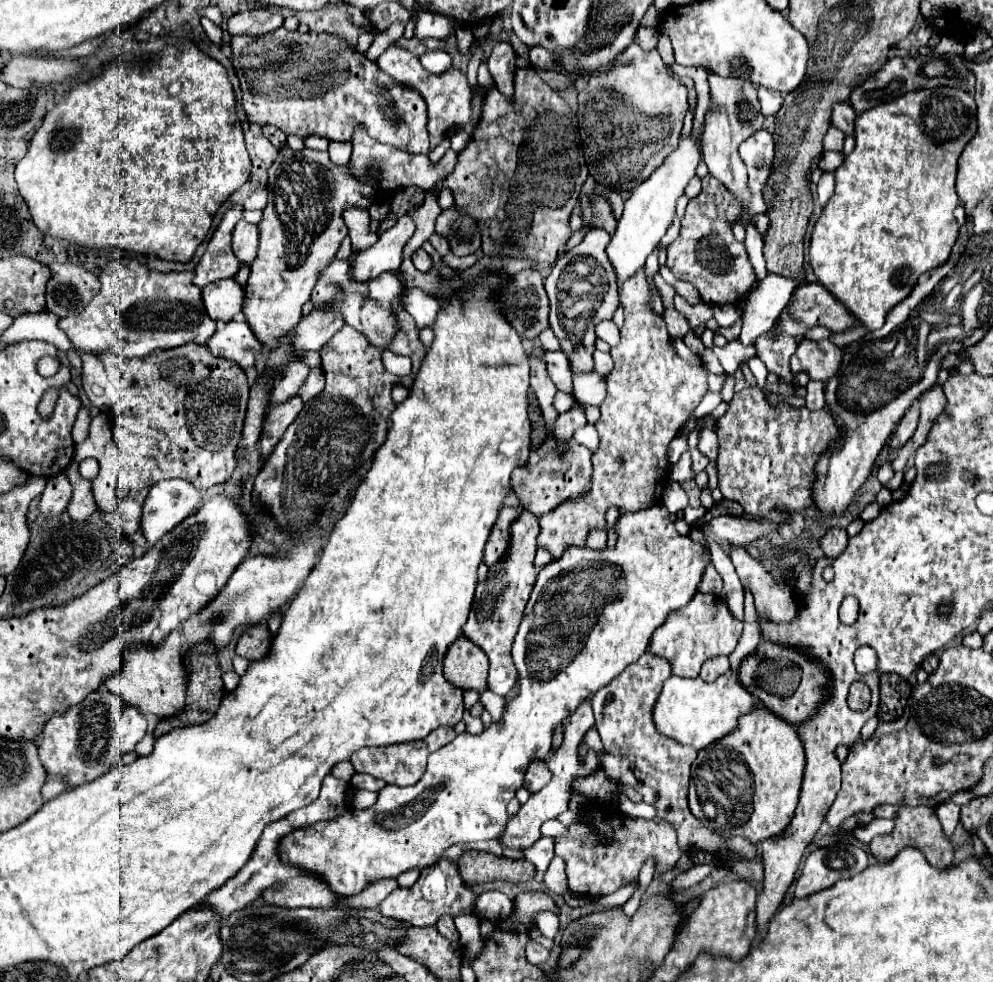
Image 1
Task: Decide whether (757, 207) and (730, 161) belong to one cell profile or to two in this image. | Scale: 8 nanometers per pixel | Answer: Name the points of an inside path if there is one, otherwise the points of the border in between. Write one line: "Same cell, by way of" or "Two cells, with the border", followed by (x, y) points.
Two cells, with the border (745, 211), (748, 204), (751, 203), (751, 192), (748, 187), (747, 168), (744, 161), (740, 158), (738, 148), (754, 132), (764, 129)

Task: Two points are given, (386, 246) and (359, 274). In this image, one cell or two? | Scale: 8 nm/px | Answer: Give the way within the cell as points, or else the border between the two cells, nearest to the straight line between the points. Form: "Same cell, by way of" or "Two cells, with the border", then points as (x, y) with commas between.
Same cell, by way of (372, 260)

